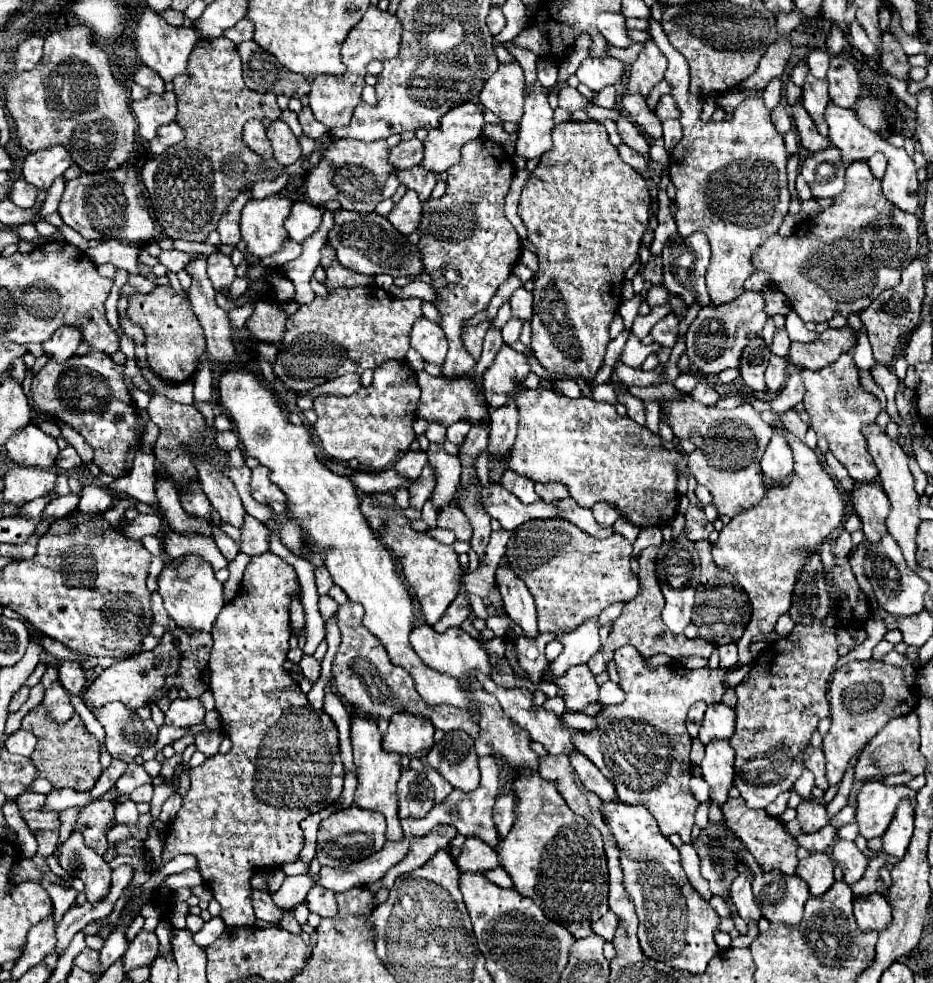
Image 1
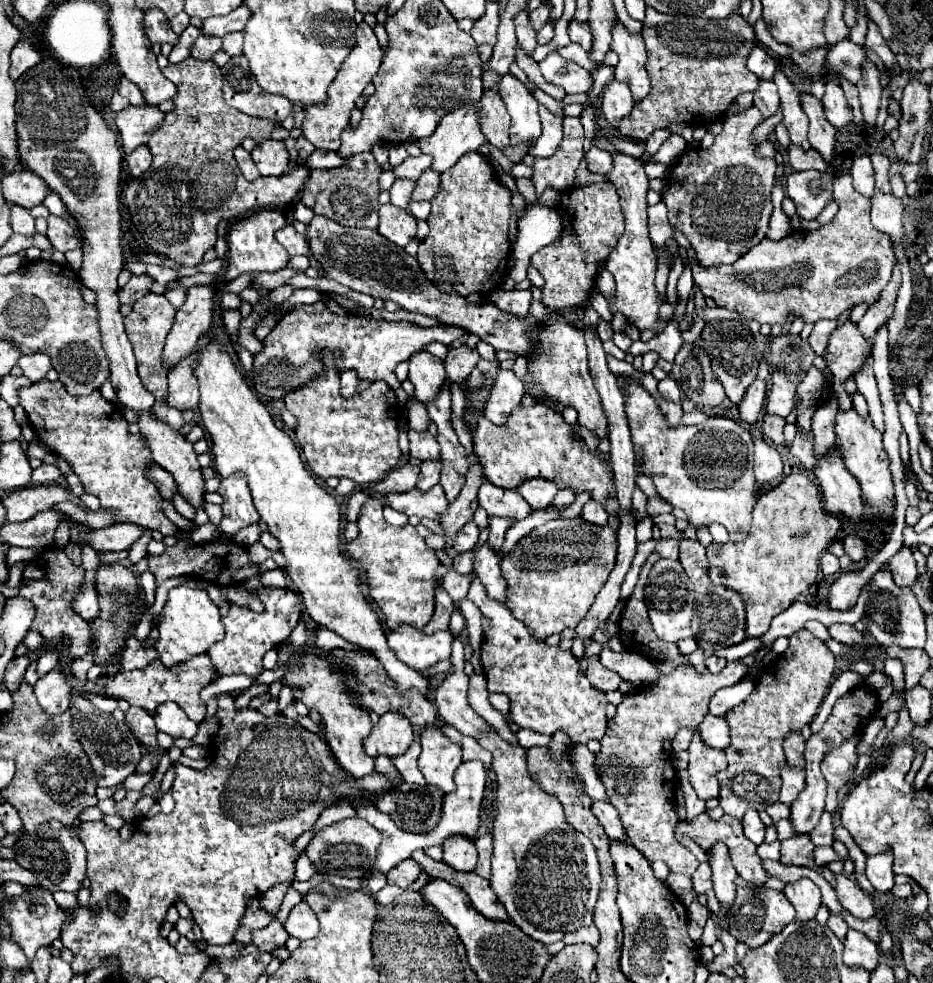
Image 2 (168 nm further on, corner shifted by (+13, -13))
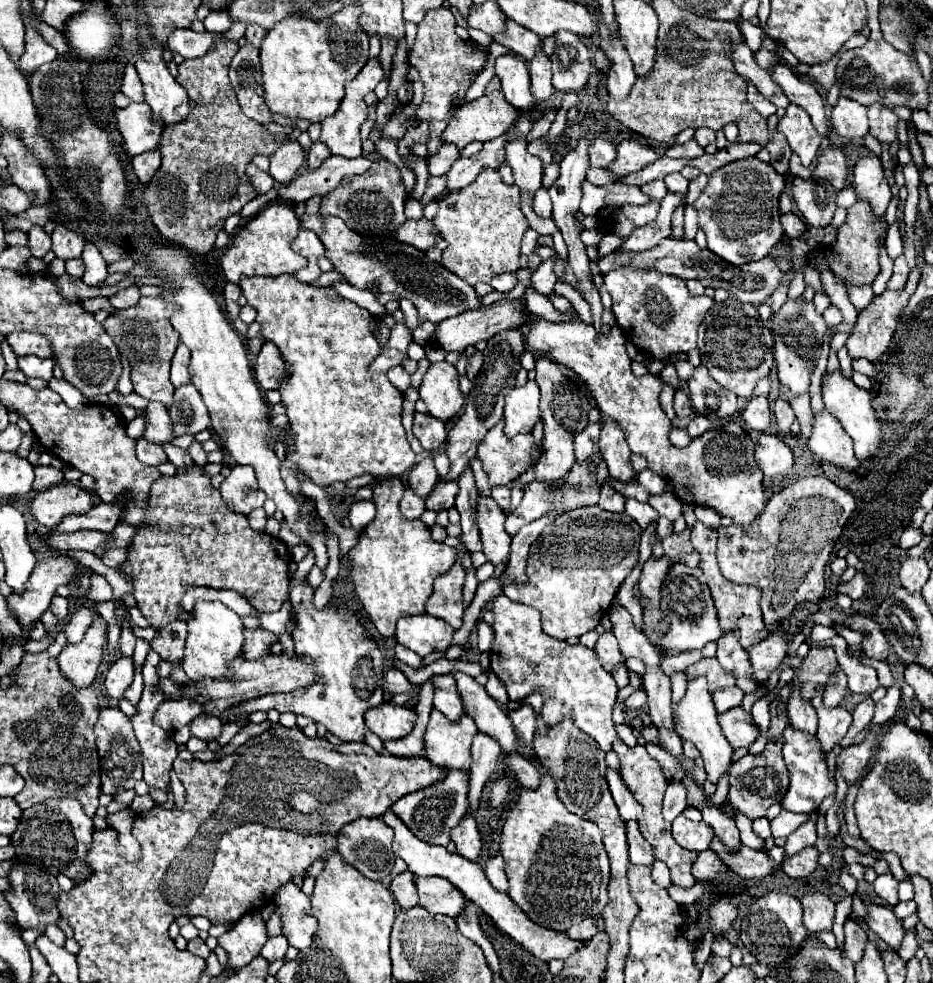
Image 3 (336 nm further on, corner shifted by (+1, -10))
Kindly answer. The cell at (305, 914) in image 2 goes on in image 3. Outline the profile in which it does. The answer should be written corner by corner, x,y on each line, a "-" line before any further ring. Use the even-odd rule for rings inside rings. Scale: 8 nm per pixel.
288,882
278,888
274,904
280,912
282,934
288,938
288,944
298,950
308,948
318,930
316,918
310,914
310,898
294,882

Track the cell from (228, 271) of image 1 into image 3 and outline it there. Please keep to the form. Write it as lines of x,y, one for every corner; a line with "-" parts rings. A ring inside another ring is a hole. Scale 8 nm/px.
178,344
178,350
172,358
172,372
170,372
170,380
172,380
174,388
180,388
190,382
188,362
190,362
190,350
184,344

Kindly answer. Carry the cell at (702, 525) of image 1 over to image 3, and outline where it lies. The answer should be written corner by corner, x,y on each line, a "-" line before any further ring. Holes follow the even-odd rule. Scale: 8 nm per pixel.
672,492
650,494
648,504
658,512
658,516
666,516
672,522
682,514
682,502
676,500
676,496

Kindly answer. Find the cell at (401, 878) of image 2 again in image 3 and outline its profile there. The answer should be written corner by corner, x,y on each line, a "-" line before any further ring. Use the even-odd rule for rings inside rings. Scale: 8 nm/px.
402,872
402,874
394,876
390,890
392,890
392,894
394,894
394,898
396,898
396,902
400,904
402,910
414,908
418,904
418,892
416,892
412,872

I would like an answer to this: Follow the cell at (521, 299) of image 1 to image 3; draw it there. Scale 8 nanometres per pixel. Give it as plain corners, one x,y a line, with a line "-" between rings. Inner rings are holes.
548,258
548,260
544,260
534,270
534,274
532,274
532,286
534,286
536,292
548,296
548,294
552,294
556,282
558,282
558,276
554,272
554,264
552,264
552,258

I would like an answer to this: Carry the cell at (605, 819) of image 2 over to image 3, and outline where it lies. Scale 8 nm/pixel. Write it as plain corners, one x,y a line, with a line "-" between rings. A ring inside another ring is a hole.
628,822
626,824
626,834
628,834
628,846
630,846
630,862
652,866
654,852
652,852
652,846
642,838
642,834
638,830
638,824

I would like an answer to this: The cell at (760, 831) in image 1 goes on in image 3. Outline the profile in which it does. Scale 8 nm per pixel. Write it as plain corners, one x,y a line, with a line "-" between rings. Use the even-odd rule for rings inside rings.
680,814
672,822
672,836
682,848
702,852
708,850
708,844
712,840
712,828
704,822
692,822
684,814

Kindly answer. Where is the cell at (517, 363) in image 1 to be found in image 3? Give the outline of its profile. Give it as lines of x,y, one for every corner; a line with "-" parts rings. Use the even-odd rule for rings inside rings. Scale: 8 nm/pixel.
532,380
522,388
510,390
504,406
504,420
506,420
504,434
508,438
514,438
516,434
528,434
534,430
534,426
542,416
538,400
540,400
540,392
536,382

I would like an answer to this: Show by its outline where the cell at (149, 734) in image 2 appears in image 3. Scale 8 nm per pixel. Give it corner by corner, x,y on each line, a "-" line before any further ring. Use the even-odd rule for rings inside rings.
150,648
146,662
144,662
144,670
142,670
144,672
144,692
142,692
142,698
138,702
138,712
132,716
132,730
136,734
136,740
140,742
140,752
142,752
144,782
150,788
166,788
170,784
170,768
172,768
172,762
178,754
172,732
166,732
164,728
152,724
152,716
154,716
158,704
166,700
166,696
162,692
158,692
158,682
160,682
158,664
160,664
160,656
156,656
156,652

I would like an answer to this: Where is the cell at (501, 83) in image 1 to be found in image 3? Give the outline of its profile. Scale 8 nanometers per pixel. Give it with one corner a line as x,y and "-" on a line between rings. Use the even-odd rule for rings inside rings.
514,140
506,146
506,162
514,172
514,182
520,192
534,198
536,190
542,186
542,162
526,150
526,140

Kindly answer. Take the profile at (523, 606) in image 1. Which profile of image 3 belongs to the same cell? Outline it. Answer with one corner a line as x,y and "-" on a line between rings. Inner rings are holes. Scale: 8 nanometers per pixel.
478,494
476,498
476,514
478,514
476,524
484,544
482,552
486,554
488,562
492,562
494,566
508,562
512,538
504,530
506,514
490,496
482,496
482,494

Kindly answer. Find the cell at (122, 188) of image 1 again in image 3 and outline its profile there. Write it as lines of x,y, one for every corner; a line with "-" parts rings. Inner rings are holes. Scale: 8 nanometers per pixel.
56,224
54,232
52,232
52,250
56,254
56,258
60,260
72,260
72,258
80,258
84,248
84,238
72,230
68,230
62,224

